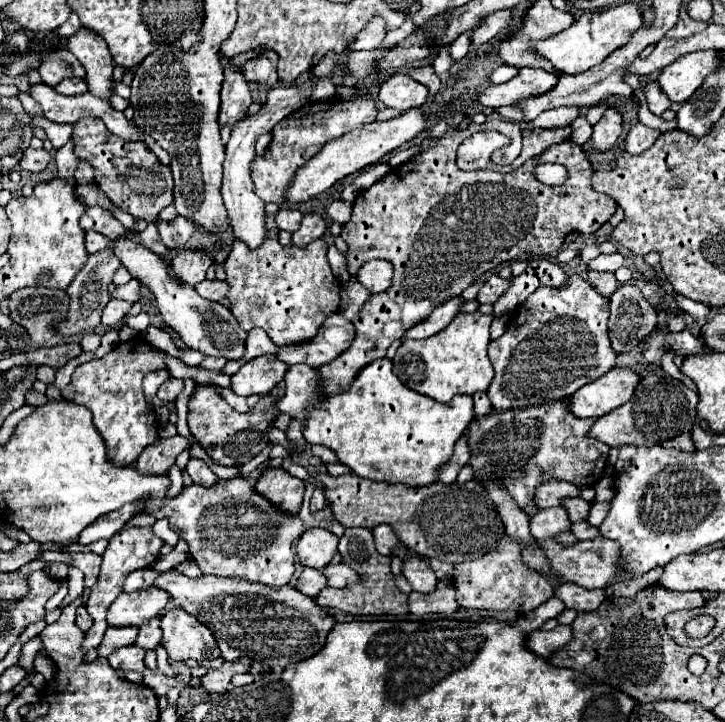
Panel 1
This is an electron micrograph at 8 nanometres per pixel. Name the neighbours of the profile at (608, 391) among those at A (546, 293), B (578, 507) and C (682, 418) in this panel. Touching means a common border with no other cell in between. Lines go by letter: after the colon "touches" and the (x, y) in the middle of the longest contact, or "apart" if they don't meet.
A: touches (592, 382)
B: apart
C: touches (621, 404)

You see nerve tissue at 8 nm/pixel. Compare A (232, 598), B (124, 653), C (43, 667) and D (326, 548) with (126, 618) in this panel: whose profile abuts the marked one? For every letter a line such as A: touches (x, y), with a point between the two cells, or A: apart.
A: touches (163, 590)
B: apart
C: apart
D: apart

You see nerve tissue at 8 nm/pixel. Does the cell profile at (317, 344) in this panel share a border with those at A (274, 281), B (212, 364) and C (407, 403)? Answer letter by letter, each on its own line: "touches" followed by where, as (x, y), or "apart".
A: touches (314, 335)
B: apart
C: touches (303, 363)

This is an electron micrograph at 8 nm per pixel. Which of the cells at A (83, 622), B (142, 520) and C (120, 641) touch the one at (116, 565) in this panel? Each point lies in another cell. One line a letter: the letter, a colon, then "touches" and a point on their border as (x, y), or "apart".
A: touches (90, 616)
B: touches (137, 526)
C: touches (102, 637)

